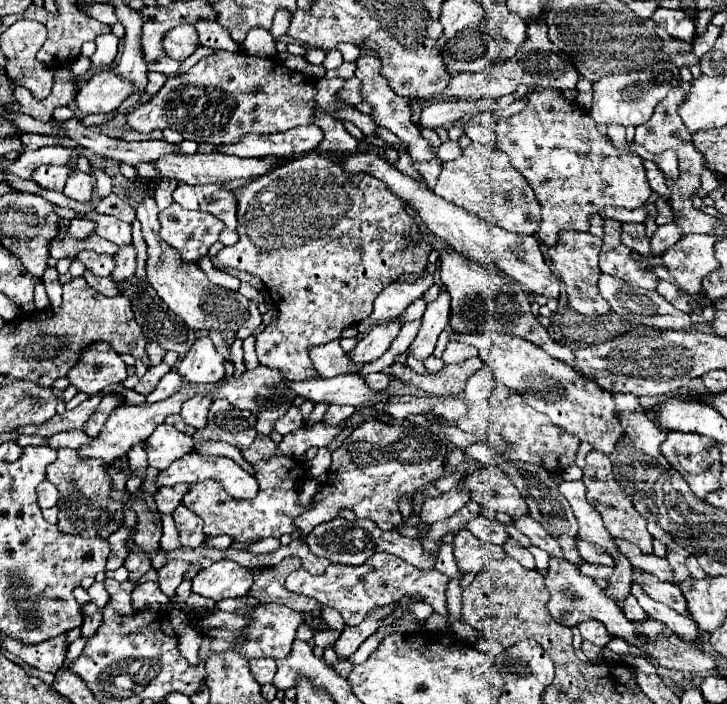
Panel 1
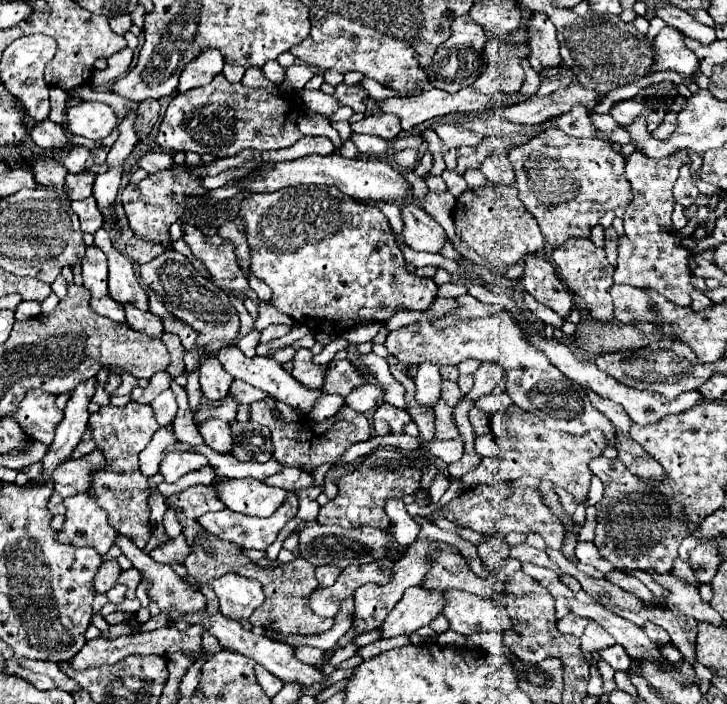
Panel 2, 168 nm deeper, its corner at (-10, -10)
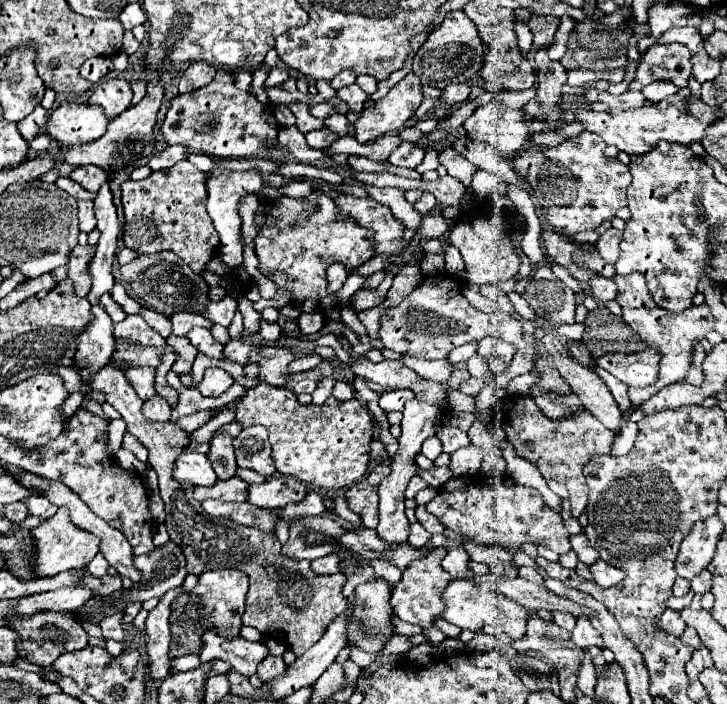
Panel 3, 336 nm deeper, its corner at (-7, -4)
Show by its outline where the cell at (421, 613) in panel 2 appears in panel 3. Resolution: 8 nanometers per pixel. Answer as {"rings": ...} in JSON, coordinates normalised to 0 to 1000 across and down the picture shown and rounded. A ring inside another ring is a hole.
{"rings":[[[623,822],[607,842],[607,854],[612,857],[609,879],[634,891],[656,896],[667,888],[667,879],[678,862],[678,842],[667,837],[656,837],[648,825]]]}

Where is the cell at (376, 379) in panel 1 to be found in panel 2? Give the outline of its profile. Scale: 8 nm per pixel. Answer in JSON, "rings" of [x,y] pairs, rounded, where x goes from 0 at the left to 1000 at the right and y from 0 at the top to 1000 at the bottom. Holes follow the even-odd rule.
{"rings":[[[498,547],[487,558],[473,564],[476,575],[492,587],[512,584],[523,567],[525,567],[525,553],[520,547]]]}

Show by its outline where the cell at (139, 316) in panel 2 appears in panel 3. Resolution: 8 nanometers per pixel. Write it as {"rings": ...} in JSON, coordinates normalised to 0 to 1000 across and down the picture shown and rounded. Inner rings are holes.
{"rings":[[[175,447],[166,459],[155,462],[158,479],[172,479],[177,484],[188,484],[194,490],[208,493],[227,493],[227,482],[202,462],[202,456],[194,447]]]}

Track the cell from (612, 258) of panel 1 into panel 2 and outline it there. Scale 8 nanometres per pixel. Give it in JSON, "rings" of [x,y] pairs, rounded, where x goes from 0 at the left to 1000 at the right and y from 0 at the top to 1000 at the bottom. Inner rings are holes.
{"rings":[[[878,214],[864,223],[861,254],[869,266],[869,288],[861,294],[858,337],[853,337],[850,345],[850,379],[845,385],[845,402],[900,411],[933,436],[949,436],[949,413],[955,411],[946,379],[952,357],[938,348],[938,337],[930,334],[924,320],[924,300],[930,291],[924,266],[933,254],[935,237],[944,232],[949,232],[949,220],[944,214],[930,214],[913,226],[894,226]]]}

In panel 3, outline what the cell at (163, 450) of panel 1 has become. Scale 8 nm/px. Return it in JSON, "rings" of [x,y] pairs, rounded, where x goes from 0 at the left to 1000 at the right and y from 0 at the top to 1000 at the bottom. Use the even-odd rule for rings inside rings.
{"rings":[[[252,641],[241,655],[238,680],[263,689],[293,689],[298,683],[298,672],[293,669],[282,643]]]}

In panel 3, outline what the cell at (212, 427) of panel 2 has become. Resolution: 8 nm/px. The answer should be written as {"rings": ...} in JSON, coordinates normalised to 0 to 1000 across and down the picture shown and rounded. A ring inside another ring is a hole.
{"rings":[[[296,615],[287,626],[287,643],[285,643],[296,672],[301,680],[315,680],[323,675],[326,658],[320,643],[320,624],[315,615]]]}

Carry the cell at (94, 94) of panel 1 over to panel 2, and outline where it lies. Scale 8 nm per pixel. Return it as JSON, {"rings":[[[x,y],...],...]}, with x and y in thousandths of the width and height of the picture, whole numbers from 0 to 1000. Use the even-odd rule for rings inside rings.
{"rings":[[[113,143],[113,146],[91,155],[88,180],[99,192],[138,200],[138,197],[149,195],[154,189],[154,183],[160,180],[160,163],[157,163],[154,152],[149,152],[149,149]]]}

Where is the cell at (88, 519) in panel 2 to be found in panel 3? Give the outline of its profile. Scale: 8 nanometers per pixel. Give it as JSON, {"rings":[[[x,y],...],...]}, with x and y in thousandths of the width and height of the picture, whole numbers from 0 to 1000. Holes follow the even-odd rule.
{"rings":[[[84,720],[67,740],[48,749],[43,757],[51,766],[51,803],[48,803],[51,820],[73,820],[92,808],[109,808],[114,803],[120,803],[136,786],[139,766],[131,763],[128,757],[100,746],[92,720]]]}

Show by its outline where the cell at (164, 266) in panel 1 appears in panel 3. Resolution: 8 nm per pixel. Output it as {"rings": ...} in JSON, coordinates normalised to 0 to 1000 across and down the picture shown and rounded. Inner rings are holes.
{"rings":[[[221,357],[216,362],[191,362],[186,371],[166,376],[164,388],[166,399],[177,411],[177,419],[202,439],[210,439],[224,447],[235,447],[243,442],[268,442],[268,445],[285,442],[287,405],[238,357]]]}

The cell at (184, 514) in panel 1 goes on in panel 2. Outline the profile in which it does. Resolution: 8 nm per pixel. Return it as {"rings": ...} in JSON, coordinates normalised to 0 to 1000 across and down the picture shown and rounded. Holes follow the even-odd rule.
{"rings":[[[245,760],[242,766],[234,766],[228,774],[206,783],[209,794],[215,794],[217,800],[253,800],[259,786],[261,786],[261,777],[253,760]]]}

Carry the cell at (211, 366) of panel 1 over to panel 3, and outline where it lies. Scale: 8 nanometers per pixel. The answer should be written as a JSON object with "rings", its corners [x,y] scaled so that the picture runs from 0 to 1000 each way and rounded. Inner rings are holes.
{"rings":[[[285,521],[282,524],[282,533],[279,533],[279,541],[274,544],[274,555],[276,555],[276,561],[282,561],[282,564],[298,564],[298,561],[304,561],[309,553],[315,553],[318,547],[320,547],[323,541],[320,541],[320,536],[312,530],[312,527],[307,527],[307,524],[301,524],[301,521]]]}

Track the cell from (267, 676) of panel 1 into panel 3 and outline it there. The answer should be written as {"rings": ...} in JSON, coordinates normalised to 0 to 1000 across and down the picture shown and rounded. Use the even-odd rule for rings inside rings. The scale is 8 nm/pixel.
{"rings":[[[367,930],[367,933],[359,939],[359,945],[354,947],[354,959],[356,959],[356,964],[359,964],[362,970],[367,970],[367,967],[384,962],[392,950],[395,950],[395,947],[392,947],[392,942],[389,942],[389,933]]]}

